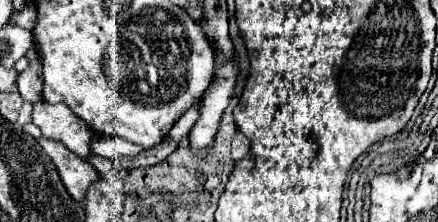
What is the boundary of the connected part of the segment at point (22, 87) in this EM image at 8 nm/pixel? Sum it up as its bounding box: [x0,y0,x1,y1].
[16,41,42,103]

